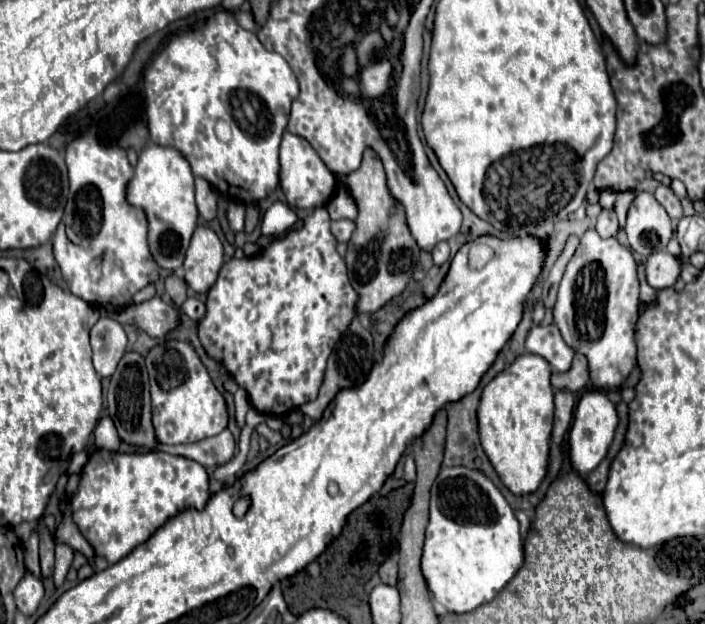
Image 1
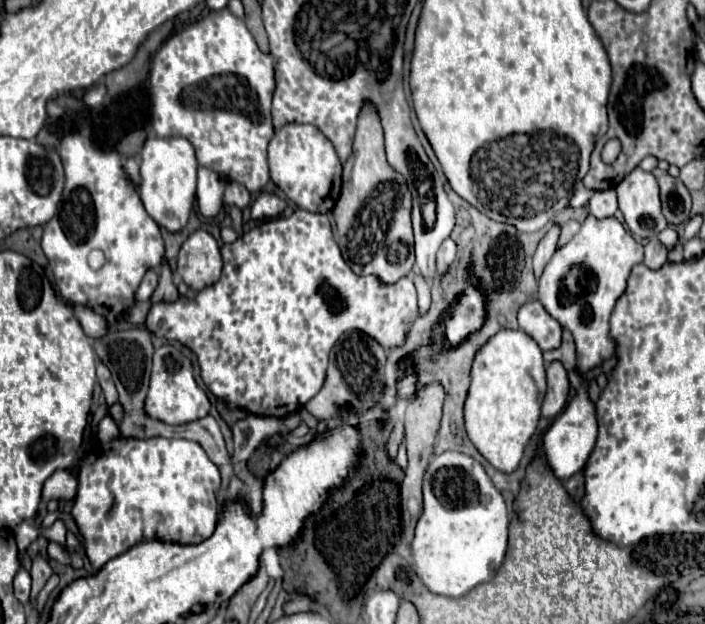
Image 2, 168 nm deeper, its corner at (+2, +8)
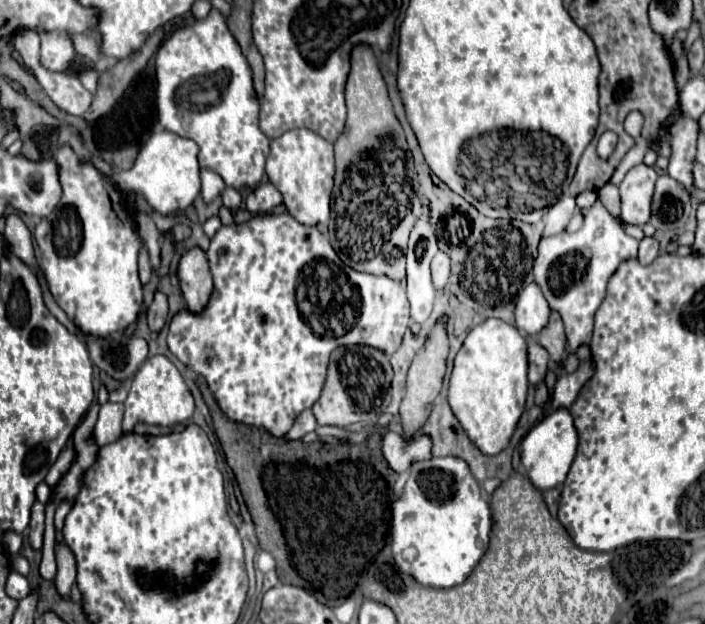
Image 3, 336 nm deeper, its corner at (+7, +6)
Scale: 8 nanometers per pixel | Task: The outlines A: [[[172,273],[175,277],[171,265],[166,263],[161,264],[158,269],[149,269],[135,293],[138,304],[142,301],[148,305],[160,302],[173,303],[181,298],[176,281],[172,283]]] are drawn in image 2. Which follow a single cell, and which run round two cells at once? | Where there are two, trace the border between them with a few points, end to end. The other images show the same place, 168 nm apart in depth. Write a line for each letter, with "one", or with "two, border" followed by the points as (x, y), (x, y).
A: two, border (158, 269), (157, 284), (148, 299), (148, 303)

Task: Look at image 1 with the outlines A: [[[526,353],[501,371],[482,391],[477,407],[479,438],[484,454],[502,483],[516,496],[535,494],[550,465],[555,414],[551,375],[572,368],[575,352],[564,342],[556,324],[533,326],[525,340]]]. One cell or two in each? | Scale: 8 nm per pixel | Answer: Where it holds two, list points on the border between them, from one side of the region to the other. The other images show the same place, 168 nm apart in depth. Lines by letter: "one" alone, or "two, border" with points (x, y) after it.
A: two, border (526, 352), (541, 356), (553, 371)

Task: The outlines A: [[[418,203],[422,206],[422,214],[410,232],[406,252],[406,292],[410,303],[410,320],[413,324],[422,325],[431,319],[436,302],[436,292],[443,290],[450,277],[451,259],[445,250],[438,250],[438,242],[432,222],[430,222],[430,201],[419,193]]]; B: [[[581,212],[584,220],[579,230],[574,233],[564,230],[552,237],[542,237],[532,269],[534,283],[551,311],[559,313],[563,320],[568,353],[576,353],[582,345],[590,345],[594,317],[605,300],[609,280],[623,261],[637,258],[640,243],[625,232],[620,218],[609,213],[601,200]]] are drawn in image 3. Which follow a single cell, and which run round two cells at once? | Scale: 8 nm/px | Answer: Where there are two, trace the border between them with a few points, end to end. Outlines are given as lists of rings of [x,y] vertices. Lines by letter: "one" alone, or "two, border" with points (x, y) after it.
A: two, border (438, 250), (432, 257), (429, 266), (431, 282), (436, 291)
B: one

